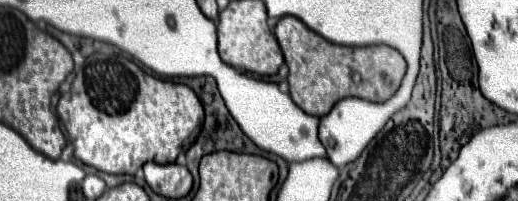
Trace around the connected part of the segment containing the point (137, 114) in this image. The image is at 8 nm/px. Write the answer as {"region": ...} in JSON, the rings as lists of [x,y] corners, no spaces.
{"region":[[[91,54],[85,60],[83,70],[75,76],[71,90],[59,98],[57,114],[63,120],[69,138],[75,146],[75,156],[87,164],[107,174],[129,174],[133,176],[145,162],[171,164],[183,150],[183,142],[203,124],[205,112],[197,94],[177,82],[159,80],[143,72],[135,62],[125,56],[105,54],[105,98],[103,98],[103,54]]]}

